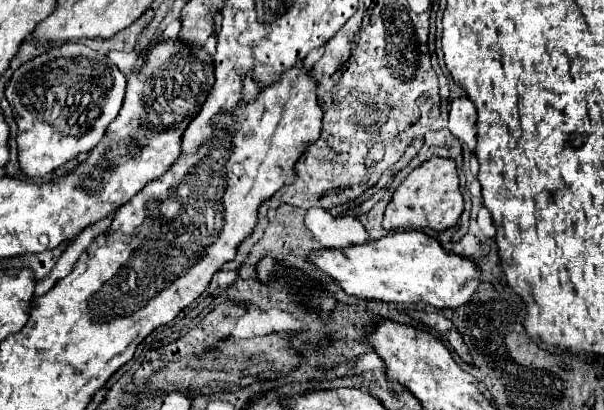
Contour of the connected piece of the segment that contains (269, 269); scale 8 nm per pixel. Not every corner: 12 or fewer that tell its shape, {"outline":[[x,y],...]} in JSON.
{"outline":[[261,257],[257,273],[259,281],[267,281],[275,273],[275,261]]}

